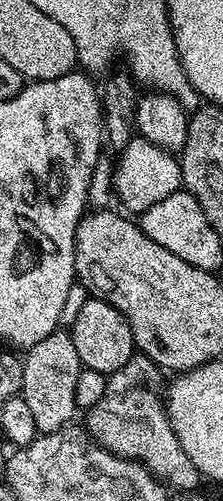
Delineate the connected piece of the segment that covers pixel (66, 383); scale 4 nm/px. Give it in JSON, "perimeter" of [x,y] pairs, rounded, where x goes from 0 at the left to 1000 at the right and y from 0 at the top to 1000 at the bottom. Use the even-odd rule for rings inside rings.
{"perimeter":[[[269,653],[247,663],[202,669],[184,685],[166,685],[148,695],[117,699],[103,723],[103,774],[94,790],[117,810],[148,826],[148,842],[179,866],[247,862],[265,854],[291,854],[323,846],[318,830],[345,824],[336,814],[336,790],[345,788],[345,756],[354,754],[354,711],[345,693],[327,693],[327,677],[296,655]]]}

